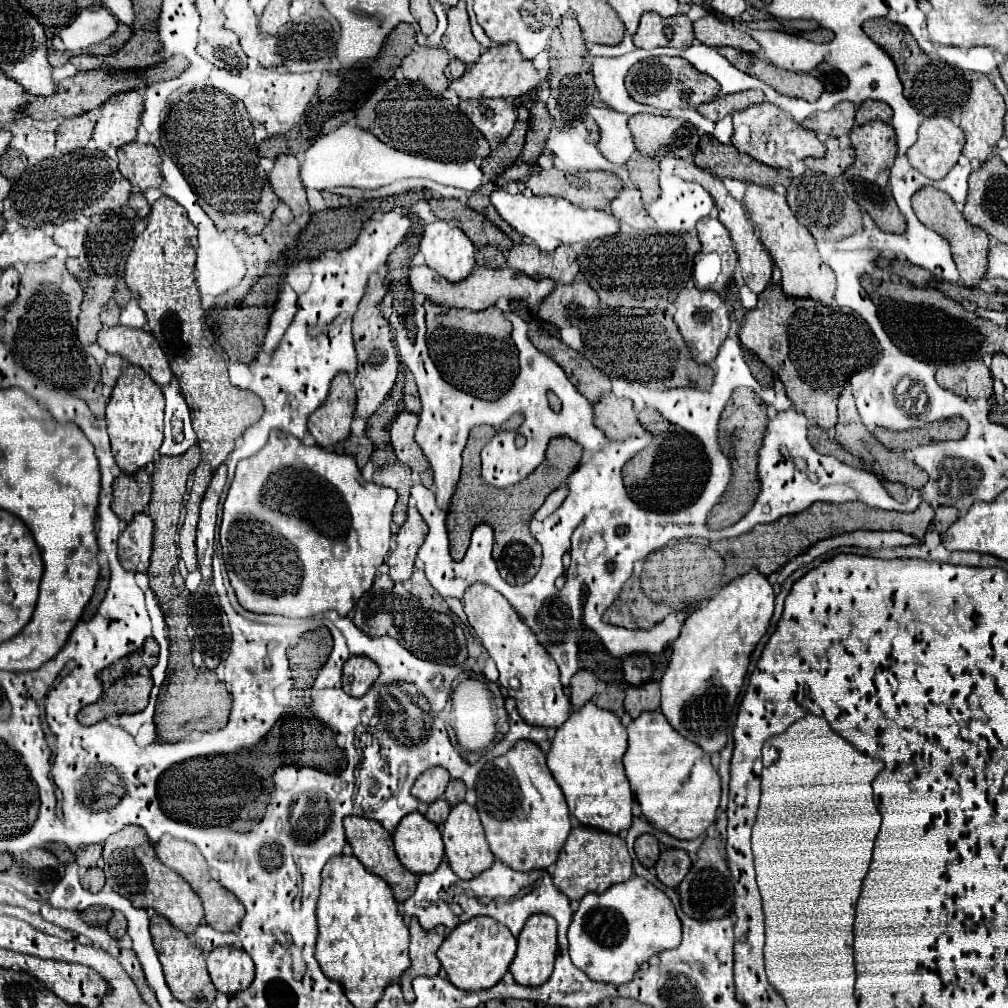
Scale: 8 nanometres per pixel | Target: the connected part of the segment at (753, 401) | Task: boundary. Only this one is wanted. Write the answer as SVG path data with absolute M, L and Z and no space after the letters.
M738 388L732 394L730 400L723 410L721 422L719 422L719 444L725 454L729 454L731 464L733 464L733 476L731 482L723 494L723 502L719 502L711 514L709 524L713 528L725 528L735 524L755 502L759 482L757 482L757 452L761 448L763 432L767 426L767 404L758 398L755 393L748 388Z

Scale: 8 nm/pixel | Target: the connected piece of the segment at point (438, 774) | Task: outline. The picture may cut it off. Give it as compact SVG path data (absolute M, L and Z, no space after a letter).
M441 766L429 768L429 770L425 770L425 774L421 774L417 778L417 782L411 788L411 794L421 802L431 804L443 796L449 780L451 778L449 778L449 772L445 768L441 768Z

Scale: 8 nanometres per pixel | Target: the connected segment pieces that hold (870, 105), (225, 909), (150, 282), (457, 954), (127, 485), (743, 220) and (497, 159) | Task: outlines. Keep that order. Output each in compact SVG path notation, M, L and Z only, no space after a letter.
M867 100L857 108L857 124L867 124L869 120L883 120L883 122L891 122L891 108L883 102L875 102L875 100Z
M165 834L165 836L157 842L155 852L157 852L157 856L161 858L161 862L163 862L165 866L169 866L169 868L175 870L177 874L181 874L181 876L189 882L189 886L193 888L193 892L199 894L199 898L201 898L201 902L203 902L203 910L205 910L205 922L207 922L209 926L213 926L213 928L219 930L219 932L229 932L229 930L233 930L233 928L241 922L241 918L245 916L243 904L237 900L237 896L235 896L233 892L229 892L227 888L223 888L217 880L213 880L213 878L209 876L209 866L207 866L207 862L205 862L203 854L201 854L193 844L189 844L189 842L185 842L185 840L177 840L177 838Z
M161 196L149 212L147 228L135 238L135 246L127 258L125 282L139 306L147 314L147 322L163 352L169 358L173 374L179 378L181 392L191 410L193 430L201 448L201 462L195 468L195 484L189 492L185 506L185 520L179 528L179 548L187 570L197 568L195 528L199 520L199 504L207 490L207 484L219 464L223 464L233 450L237 436L255 424L263 414L259 396L249 390L241 390L229 382L227 362L209 340L203 336L203 314L199 290L195 284L193 268L197 254L197 228L189 222L185 210L171 198Z
M477 916L457 926L445 938L441 950L437 952L437 958L445 968L449 980L457 988L473 992L495 986L509 970L509 964L515 958L515 950L517 950L517 940L507 926L501 926L501 922L493 920L491 916Z
M145 468L137 470L135 474L121 472L113 482L113 512L131 522L137 512L143 512L151 500L151 478Z
M677 160L673 172L675 172L677 176L681 176L683 180L691 180L691 182L701 184L701 186L713 196L715 206L719 208L719 220L727 226L727 230L729 230L729 234L731 234L731 240L733 240L733 244L735 244L735 252L737 252L737 258L739 258L739 266L741 266L741 270L743 270L745 284L747 284L755 294L761 294L761 292L765 290L765 286L769 284L769 280L771 280L771 256L769 256L769 252L765 250L765 246L761 244L761 240L757 238L755 228L753 228L751 222L747 220L747 214L745 214L745 210L743 210L743 204L737 202L737 200L727 192L727 188L723 186L723 182L719 182L721 178L717 178L717 176L713 176L711 172L707 172L707 170L699 168L699 166L695 166L695 164L689 162L689 160Z
M519 106L517 108L517 122L513 128L513 134L509 134L509 138L505 142L501 142L483 162L481 162L481 170L483 174L487 174L489 178L499 176L507 166L515 164L515 160L519 158L523 144L525 144L525 134L527 134L527 122L529 122L529 108Z

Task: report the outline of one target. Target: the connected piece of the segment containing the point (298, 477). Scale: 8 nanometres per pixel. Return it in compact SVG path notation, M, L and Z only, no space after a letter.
M271 432L269 442L251 458L237 464L231 482L223 522L221 546L229 582L245 610L307 618L337 610L341 616L371 588L377 566L391 548L391 512L397 500L393 488L363 482L353 456L329 452L321 446L305 446L285 432Z

